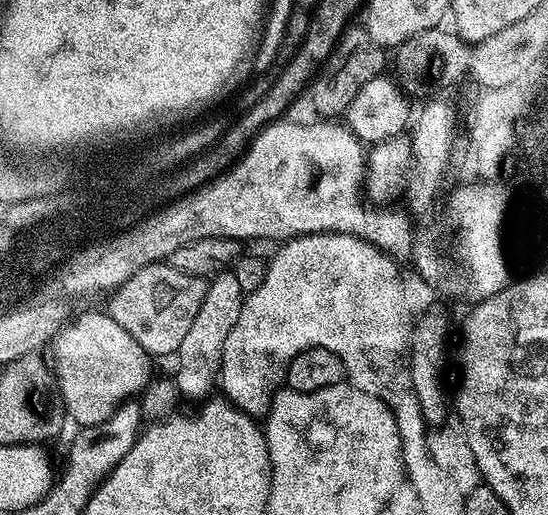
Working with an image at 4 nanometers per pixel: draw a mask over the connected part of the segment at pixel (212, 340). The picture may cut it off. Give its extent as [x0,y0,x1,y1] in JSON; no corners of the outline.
[174,270,245,399]

